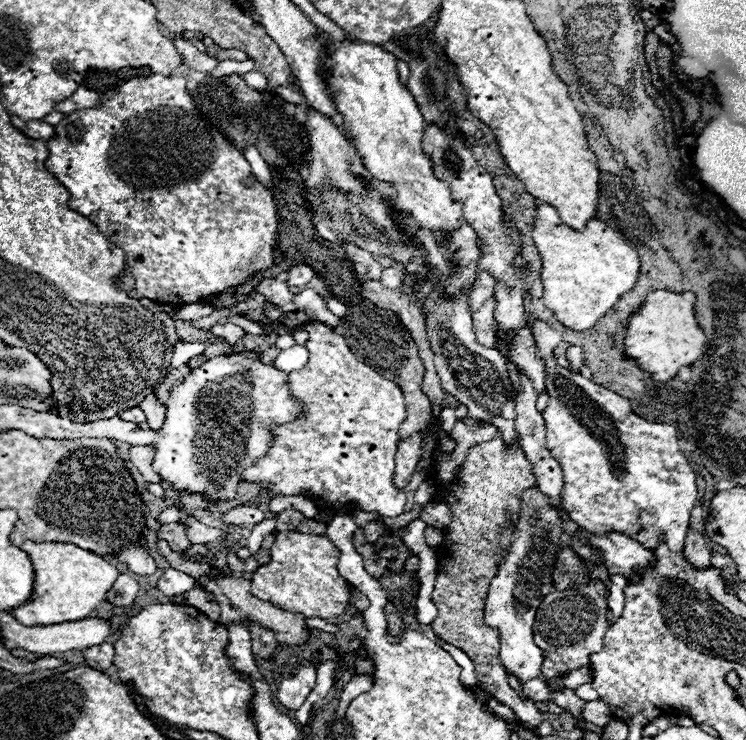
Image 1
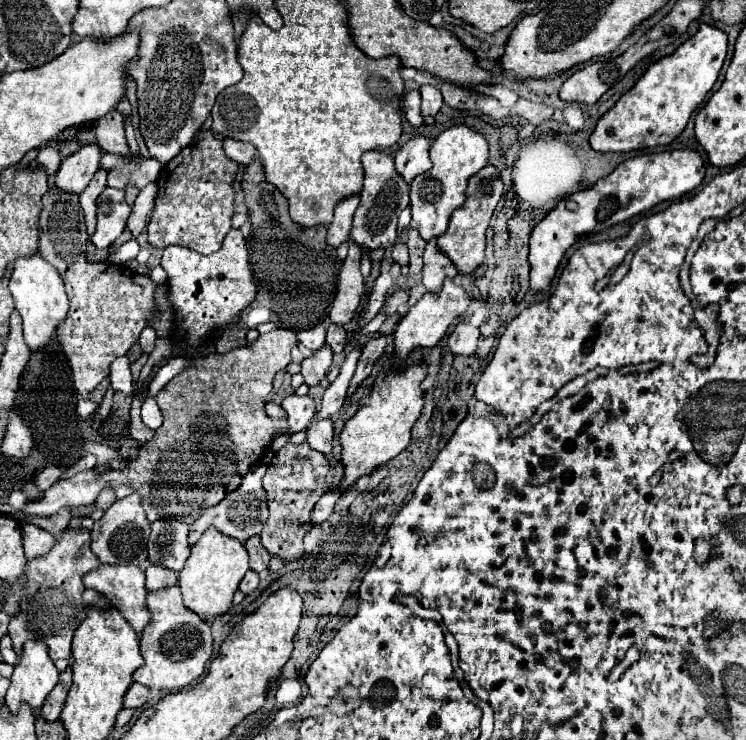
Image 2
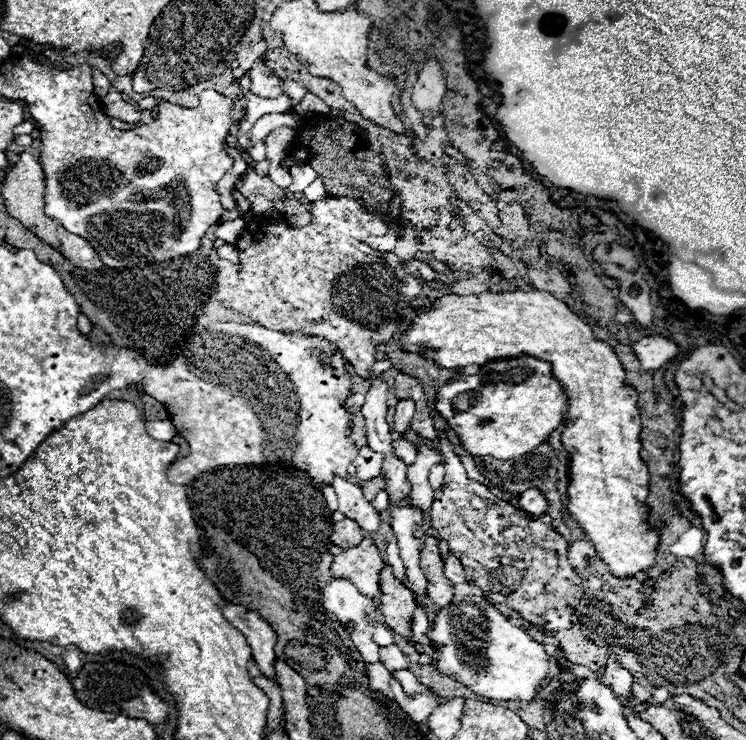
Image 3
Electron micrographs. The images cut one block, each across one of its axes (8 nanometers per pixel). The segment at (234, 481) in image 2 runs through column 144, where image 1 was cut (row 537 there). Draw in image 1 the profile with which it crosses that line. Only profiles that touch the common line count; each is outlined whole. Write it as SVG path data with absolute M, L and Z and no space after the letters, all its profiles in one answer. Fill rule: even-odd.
M494 436L490 442L480 442L472 446L466 454L466 460L458 466L454 478L446 484L436 484L434 502L450 506L452 520L444 528L444 542L440 548L444 556L438 556L440 566L438 566L436 586L432 592L432 600L438 608L438 618L432 622L432 628L444 642L468 654L468 658L474 662L476 678L486 684L486 688L498 702L512 708L520 720L538 724L542 722L538 709L554 714L566 710L550 701L522 700L528 697L523 694L519 680L515 676L508 678L498 660L498 632L488 628L482 620L488 586L496 576L498 564L504 560L506 548L512 542L510 540L512 532L506 528L506 524L508 520L520 518L522 490L530 486L534 486L534 474L528 466L524 452L522 450L506 452L500 436ZM534 703L537 704L537 708Z

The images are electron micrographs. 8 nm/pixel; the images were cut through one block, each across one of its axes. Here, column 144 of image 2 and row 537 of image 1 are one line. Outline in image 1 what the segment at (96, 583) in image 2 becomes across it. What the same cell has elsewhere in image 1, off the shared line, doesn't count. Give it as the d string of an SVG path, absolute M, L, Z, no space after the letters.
M582 530L582 536L590 540L590 544L602 552L604 562L608 564L608 570L612 574L622 574L630 580L632 568L648 568L654 560L654 554L648 552L642 544L636 544L636 540L628 540L620 534L608 534L608 536L592 536L590 532Z

